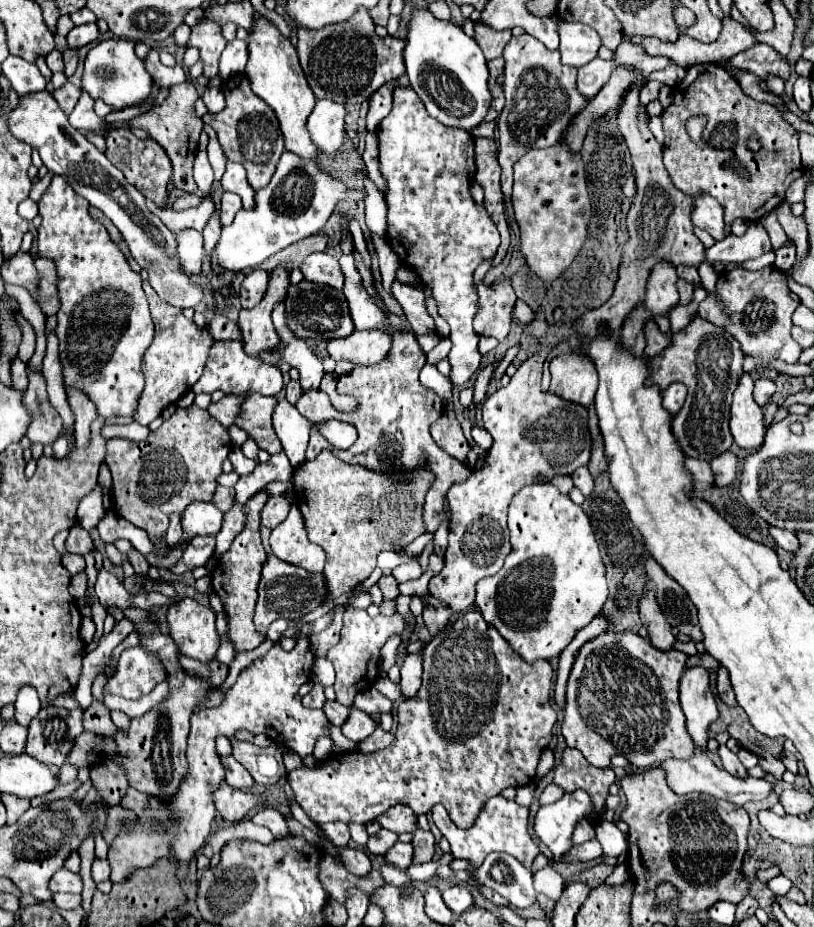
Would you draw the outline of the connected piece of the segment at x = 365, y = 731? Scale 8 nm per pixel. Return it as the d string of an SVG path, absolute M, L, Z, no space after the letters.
M353 708L349 720L341 726L341 731L346 738L353 742L363 742L365 738L369 738L375 730L375 722L369 714Z

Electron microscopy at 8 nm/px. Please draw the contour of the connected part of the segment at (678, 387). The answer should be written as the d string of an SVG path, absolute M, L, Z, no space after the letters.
M675 382L675 384L671 384L671 386L663 392L663 406L675 416L675 414L681 410L681 406L683 406L685 396L687 396L685 384Z

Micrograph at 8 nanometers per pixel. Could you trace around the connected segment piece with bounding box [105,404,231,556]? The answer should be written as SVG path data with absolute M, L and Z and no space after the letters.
M191 404L189 408L177 408L145 442L113 438L107 440L105 448L105 462L113 476L115 512L143 528L155 548L153 554L163 556L169 514L181 512L191 502L211 502L217 478L223 472L221 464L231 452L231 438L227 426L211 418L207 410Z

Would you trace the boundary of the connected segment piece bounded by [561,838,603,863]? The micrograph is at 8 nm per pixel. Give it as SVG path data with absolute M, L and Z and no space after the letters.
M596 838L585 842L581 845L574 846L567 854L565 854L561 861L569 863L572 861L592 861L602 856L603 850Z

